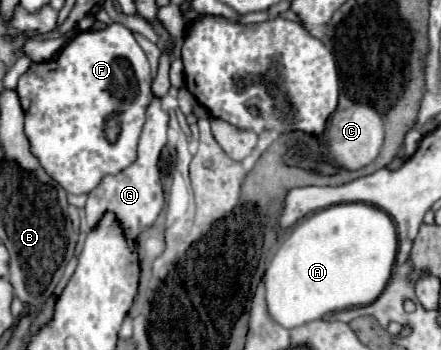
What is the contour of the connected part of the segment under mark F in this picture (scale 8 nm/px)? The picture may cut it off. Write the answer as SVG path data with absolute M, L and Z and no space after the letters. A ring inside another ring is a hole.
M111 23L109 27L105 27L103 31L83 31L83 33L77 33L71 41L67 41L67 45L61 49L59 57L55 59L49 59L49 61L41 61L41 63L33 63L21 77L19 77L19 83L17 83L17 95L19 95L19 101L21 101L21 109L25 113L25 135L29 139L29 145L31 145L31 153L39 159L41 167L47 171L47 175L51 179L55 179L67 193L73 193L73 195L81 195L81 193L89 193L93 191L103 177L107 175L115 175L119 173L121 169L125 169L127 165L133 163L133 157L137 155L137 141L139 141L139 135L141 135L141 129L143 129L143 123L145 123L145 113L147 113L147 107L151 103L151 73L149 73L149 61L145 57L145 51L139 47L139 43L135 41L133 33L121 25L121 23ZM115 89L121 89L121 97L115 95ZM111 115L119 115L117 117L117 123L113 123L113 127L107 123Z

